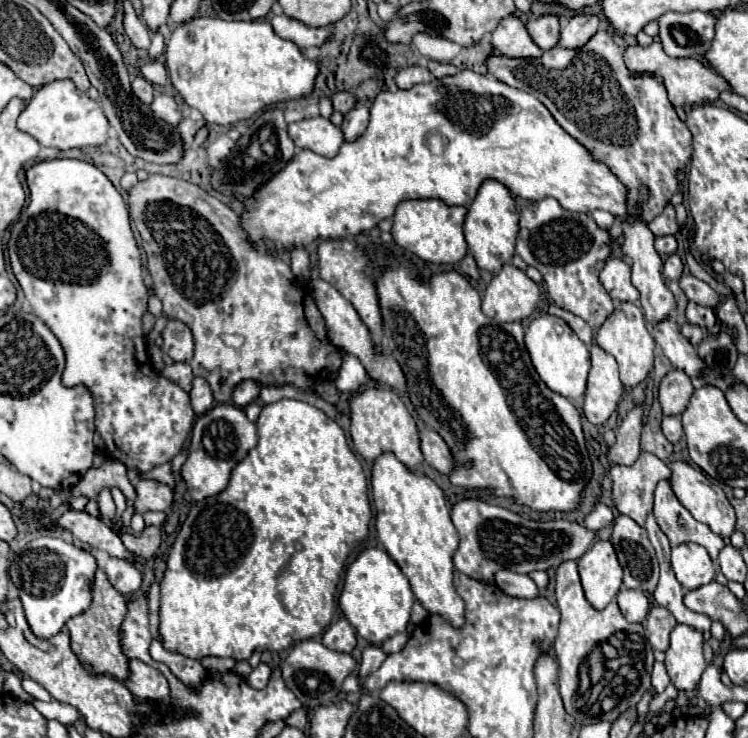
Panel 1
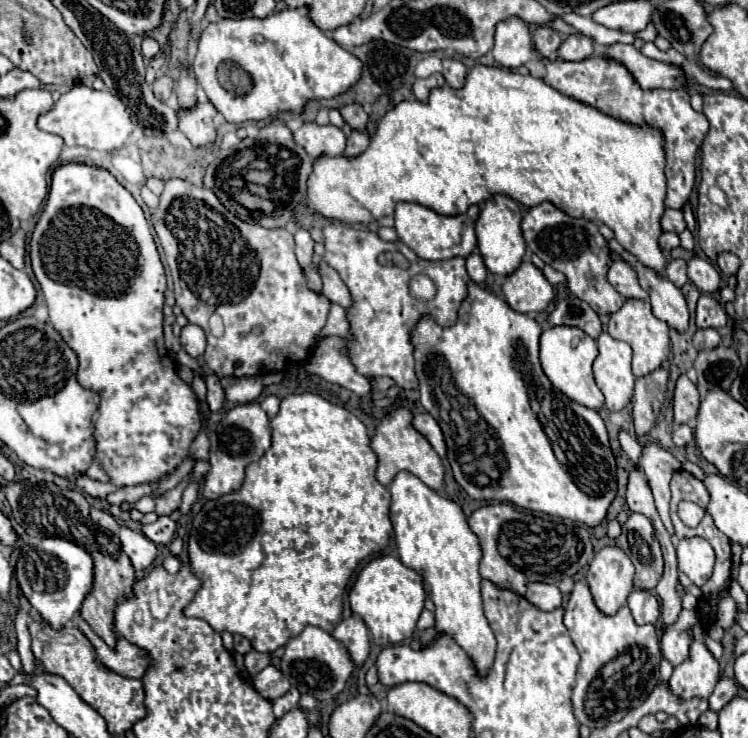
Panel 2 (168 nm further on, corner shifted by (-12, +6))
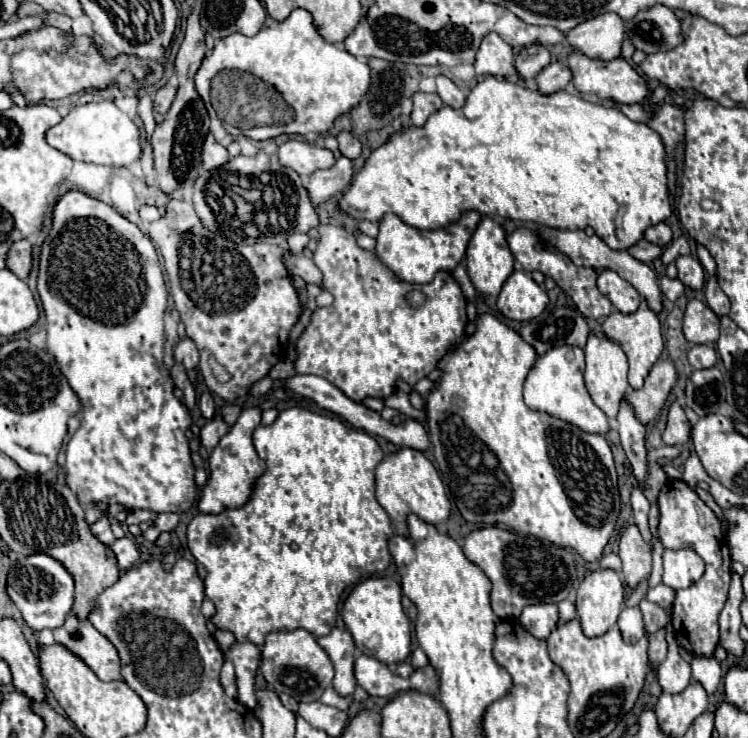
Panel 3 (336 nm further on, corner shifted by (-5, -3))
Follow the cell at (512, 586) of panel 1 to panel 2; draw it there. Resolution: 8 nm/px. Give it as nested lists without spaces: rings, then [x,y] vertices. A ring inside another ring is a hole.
[[[528,582],[526,594],[528,602],[534,606],[540,606],[540,610],[554,610],[562,604],[562,594],[556,584],[544,584],[544,582]]]

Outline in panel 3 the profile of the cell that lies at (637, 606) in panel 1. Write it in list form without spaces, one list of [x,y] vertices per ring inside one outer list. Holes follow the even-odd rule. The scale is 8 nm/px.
[[[625,607],[619,615],[617,627],[627,643],[637,643],[645,633],[643,633],[643,615],[639,607]]]

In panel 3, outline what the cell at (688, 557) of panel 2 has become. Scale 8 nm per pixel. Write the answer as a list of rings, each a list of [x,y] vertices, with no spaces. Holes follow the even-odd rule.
[[[665,549],[663,551],[663,583],[681,589],[693,585],[705,571],[705,563],[695,551]]]

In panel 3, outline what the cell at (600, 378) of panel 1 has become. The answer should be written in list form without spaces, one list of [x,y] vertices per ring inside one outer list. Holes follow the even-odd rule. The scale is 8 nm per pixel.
[[[593,333],[589,335],[587,345],[585,345],[585,357],[587,357],[585,383],[589,387],[589,393],[593,395],[593,401],[597,403],[597,407],[601,407],[605,411],[605,415],[609,415],[609,419],[615,419],[617,411],[619,411],[619,403],[625,395],[625,389],[629,387],[629,383],[627,383],[627,357],[615,341],[611,341],[605,335],[597,337]]]

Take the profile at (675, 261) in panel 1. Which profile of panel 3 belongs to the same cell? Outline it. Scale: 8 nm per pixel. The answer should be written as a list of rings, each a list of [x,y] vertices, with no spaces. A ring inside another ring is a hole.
[[[663,275],[659,279],[659,285],[661,285],[661,291],[663,291],[663,297],[671,303],[683,293],[683,283],[679,279],[669,279],[667,275]]]

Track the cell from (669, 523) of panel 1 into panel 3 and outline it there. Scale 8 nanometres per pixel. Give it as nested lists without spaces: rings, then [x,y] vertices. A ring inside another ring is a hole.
[[[667,481],[659,493],[659,539],[665,549],[693,549],[705,561],[705,575],[686,589],[677,589],[671,623],[677,643],[695,657],[713,657],[719,643],[719,613],[731,583],[731,555],[715,513],[685,481]]]

